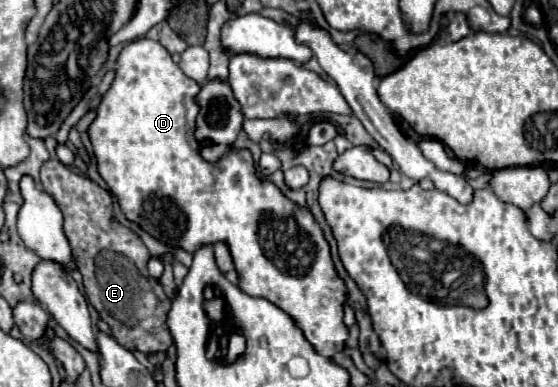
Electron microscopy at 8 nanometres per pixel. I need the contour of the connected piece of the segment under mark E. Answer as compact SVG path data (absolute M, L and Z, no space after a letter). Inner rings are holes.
M56 158L44 162L40 180L44 190L60 204L64 214L64 232L72 246L74 262L84 276L86 296L98 310L100 318L110 326L116 342L128 350L140 350L144 354L166 352L172 344L172 334L166 324L170 300L160 282L148 274L146 264L150 260L150 252L140 236L116 222L110 192L100 188L96 182L78 176ZM100 252L118 254L104 254L96 272L96 254Z

